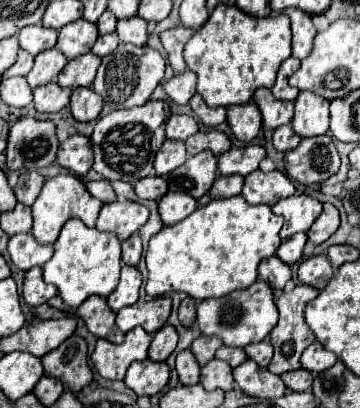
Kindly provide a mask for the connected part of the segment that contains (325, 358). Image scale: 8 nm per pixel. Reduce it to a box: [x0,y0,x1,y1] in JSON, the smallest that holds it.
[302,342,338,374]

